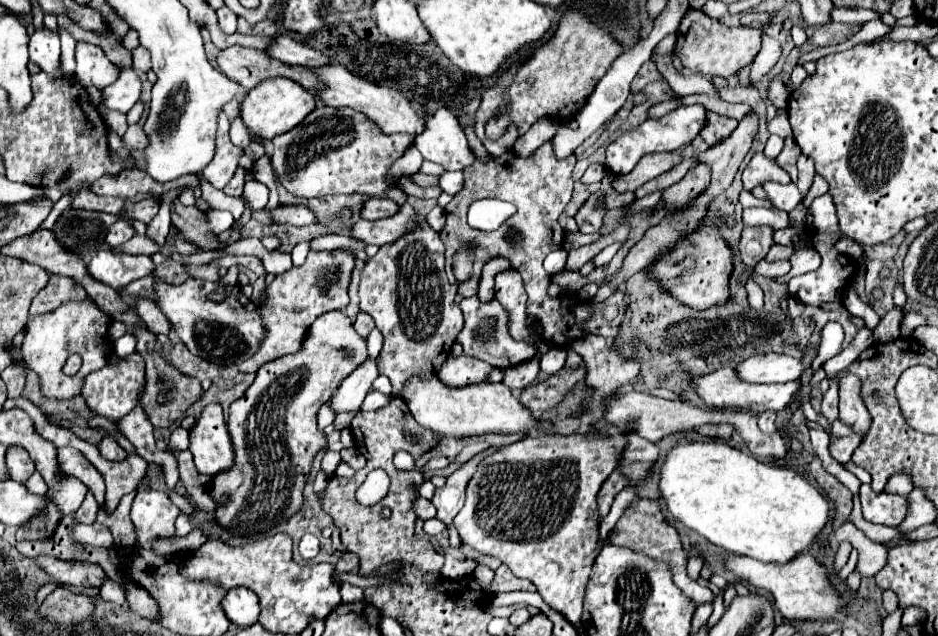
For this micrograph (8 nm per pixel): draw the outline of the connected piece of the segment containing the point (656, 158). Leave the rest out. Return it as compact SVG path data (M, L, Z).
M672 151L672 153L650 153L640 159L640 163L626 175L618 175L612 183L618 193L626 191L636 191L640 185L646 181L670 171L682 161L682 151Z

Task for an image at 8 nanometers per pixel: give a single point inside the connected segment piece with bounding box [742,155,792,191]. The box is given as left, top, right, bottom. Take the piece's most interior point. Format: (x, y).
(760, 170)

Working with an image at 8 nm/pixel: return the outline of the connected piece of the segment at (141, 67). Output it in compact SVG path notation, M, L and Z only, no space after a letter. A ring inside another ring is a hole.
M138 47L136 51L132 51L132 59L134 59L134 69L138 71L138 73L148 73L150 71L150 53L148 53L148 49L144 49L144 47Z

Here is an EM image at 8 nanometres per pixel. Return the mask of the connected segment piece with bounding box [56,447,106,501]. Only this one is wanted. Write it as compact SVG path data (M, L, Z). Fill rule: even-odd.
M64 447L64 449L58 449L58 457L56 459L60 463L60 473L80 479L92 491L92 495L98 501L104 499L104 493L106 493L104 479L100 477L96 467L82 453L76 453L76 449Z

